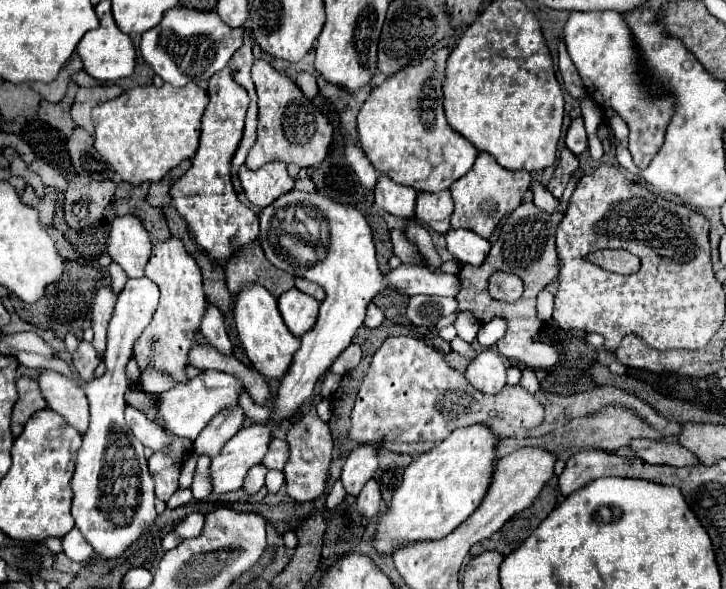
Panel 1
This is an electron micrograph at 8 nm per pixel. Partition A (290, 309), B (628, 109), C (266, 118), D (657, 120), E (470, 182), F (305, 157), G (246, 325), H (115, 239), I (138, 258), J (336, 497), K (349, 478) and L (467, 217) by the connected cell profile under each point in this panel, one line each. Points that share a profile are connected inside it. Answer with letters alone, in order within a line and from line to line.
A
B D
C F
E L
G
H I
J
K

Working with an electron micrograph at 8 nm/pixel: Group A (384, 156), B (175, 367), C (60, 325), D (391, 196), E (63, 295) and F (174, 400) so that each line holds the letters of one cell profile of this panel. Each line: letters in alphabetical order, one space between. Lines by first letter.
A
B
C E
D
F

